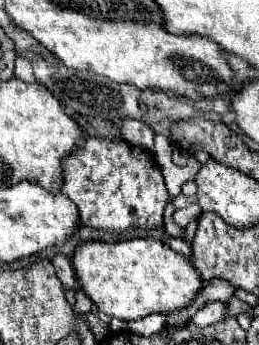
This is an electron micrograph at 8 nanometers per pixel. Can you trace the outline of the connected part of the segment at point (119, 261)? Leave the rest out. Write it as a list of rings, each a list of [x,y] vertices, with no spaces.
[[[131,239],[121,243],[81,243],[73,267],[83,291],[109,317],[123,321],[143,319],[151,313],[173,313],[189,307],[203,289],[203,279],[193,263],[157,239]]]

